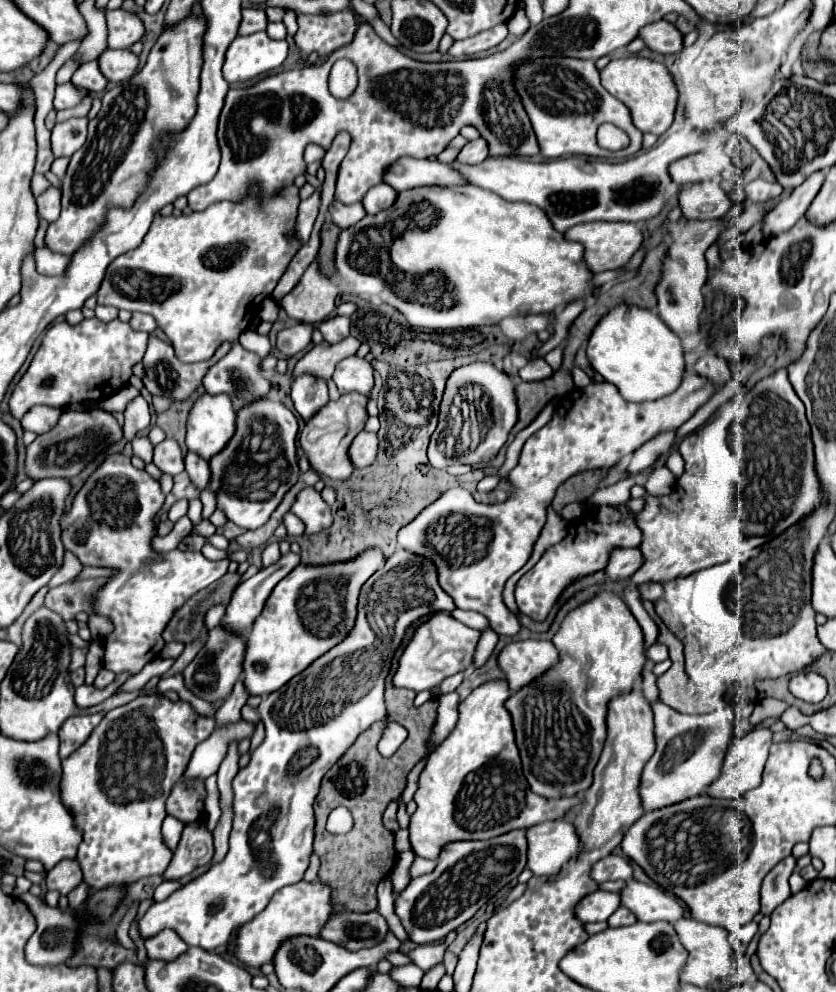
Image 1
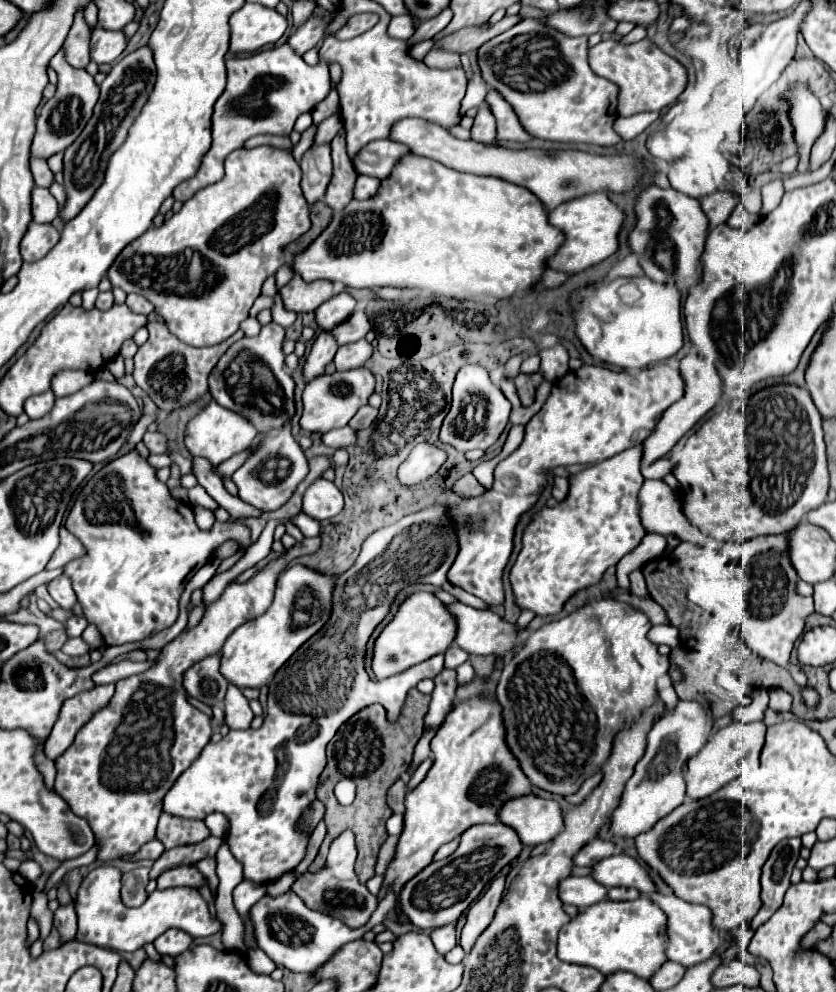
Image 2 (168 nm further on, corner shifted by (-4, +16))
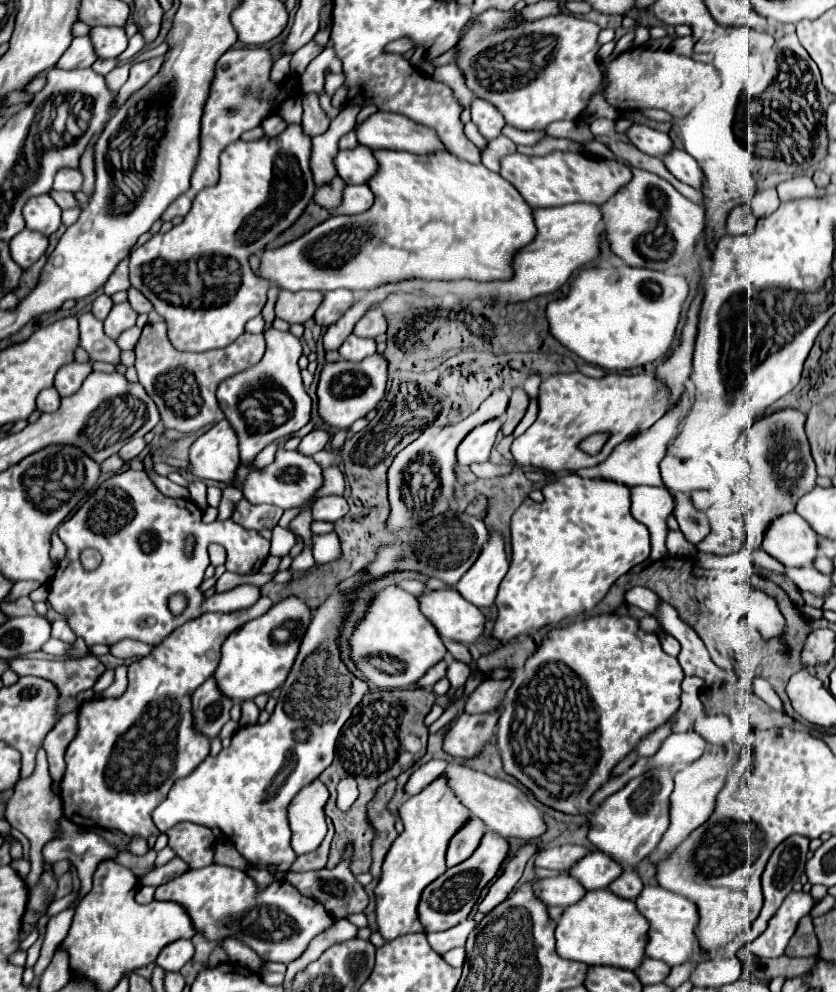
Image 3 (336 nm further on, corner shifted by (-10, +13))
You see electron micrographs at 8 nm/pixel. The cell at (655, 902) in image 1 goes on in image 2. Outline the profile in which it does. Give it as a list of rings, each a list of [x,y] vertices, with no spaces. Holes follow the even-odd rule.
[[[626,854],[608,856],[600,862],[596,862],[590,870],[592,870],[590,878],[604,884],[606,888],[612,888],[612,886],[638,888],[642,896],[650,894],[650,892],[656,892],[648,872],[634,858],[630,858]]]

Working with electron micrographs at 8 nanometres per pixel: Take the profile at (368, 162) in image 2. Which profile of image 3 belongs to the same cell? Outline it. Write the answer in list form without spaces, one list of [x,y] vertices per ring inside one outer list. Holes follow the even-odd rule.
[[[358,145],[350,151],[340,151],[336,155],[336,169],[338,175],[350,183],[368,183],[376,173],[376,157],[370,147]]]

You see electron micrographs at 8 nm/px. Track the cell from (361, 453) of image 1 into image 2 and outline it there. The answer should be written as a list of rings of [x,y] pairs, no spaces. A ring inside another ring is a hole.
[[[346,426],[346,428],[338,428],[338,430],[330,430],[326,434],[322,434],[322,444],[330,446],[330,448],[346,448],[350,444],[356,442],[356,432]]]

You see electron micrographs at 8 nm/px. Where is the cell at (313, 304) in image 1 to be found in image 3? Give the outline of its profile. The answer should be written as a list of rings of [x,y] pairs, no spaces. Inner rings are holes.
[[[280,291],[276,299],[276,317],[288,323],[306,323],[320,307],[324,293],[320,291]]]

